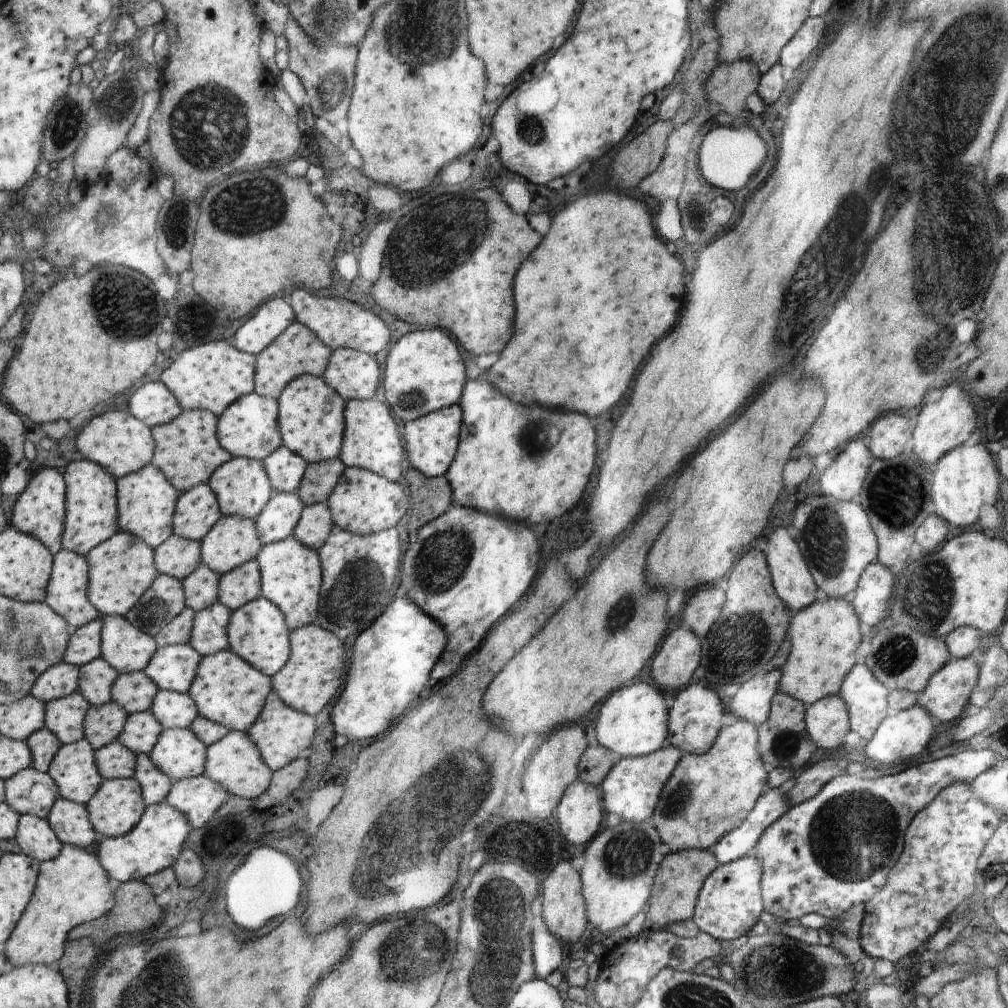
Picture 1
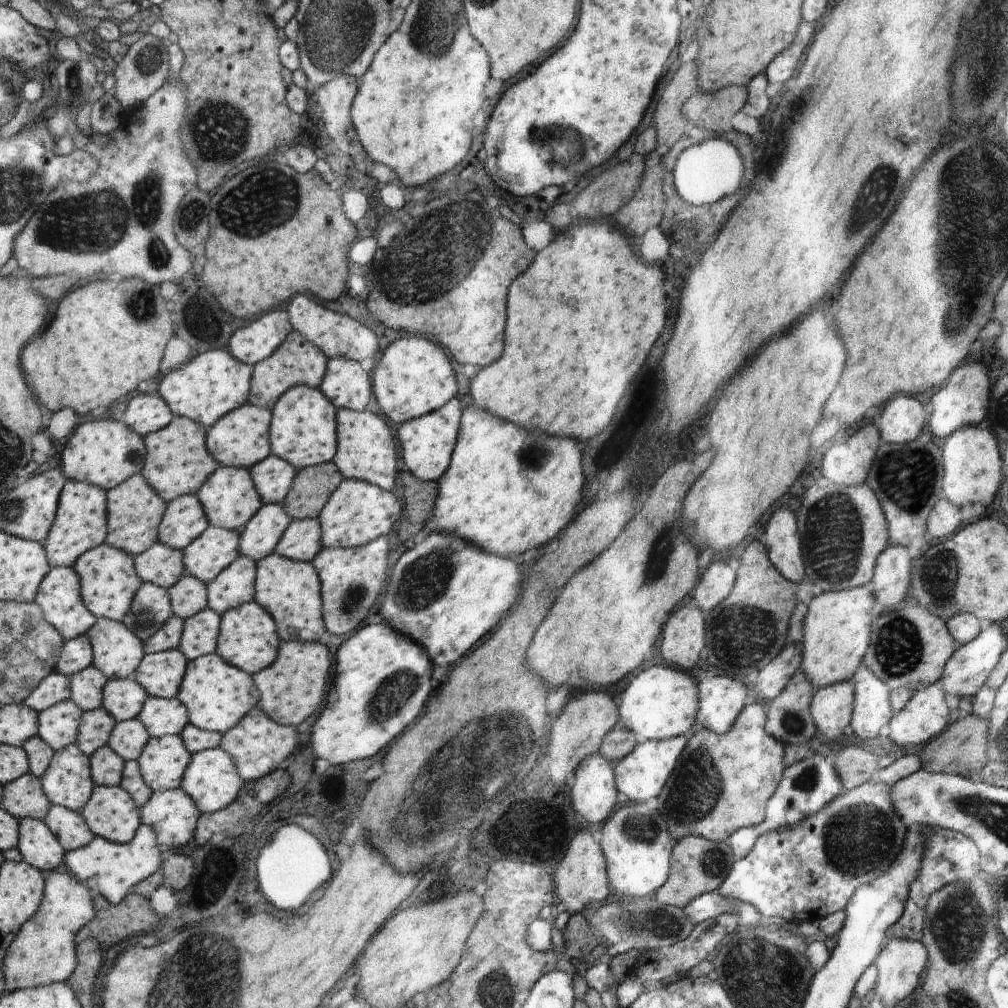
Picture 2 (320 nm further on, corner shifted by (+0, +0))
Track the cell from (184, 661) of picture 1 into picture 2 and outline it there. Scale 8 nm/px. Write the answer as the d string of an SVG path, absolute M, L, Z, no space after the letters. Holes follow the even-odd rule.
M177 649L148 653L135 678L151 696L175 698L181 692L189 662Z

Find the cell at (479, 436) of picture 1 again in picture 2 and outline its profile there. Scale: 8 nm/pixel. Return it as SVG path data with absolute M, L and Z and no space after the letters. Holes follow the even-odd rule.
M470 406L466 408L466 418L462 418L462 438L458 438L458 454L454 454L454 466L450 466L450 474L446 474L446 478L442 478L442 482L437 483L440 488L438 502L434 504L434 514L431 514L426 530L454 534L462 540L474 542L488 554L512 558L524 554L530 548L538 548L546 544L562 528L568 526L568 522L576 512L578 502L582 500L584 474L580 464L580 450L572 440L550 436L544 430L528 432L524 428L518 428L514 424L508 424L492 416L482 408ZM536 474L538 476L550 474L552 480L536 480L534 478Z

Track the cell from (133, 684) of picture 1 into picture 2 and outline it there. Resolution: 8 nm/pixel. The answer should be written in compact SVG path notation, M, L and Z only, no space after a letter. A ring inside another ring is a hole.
M133 678L110 680L105 689L105 708L118 720L133 720L140 717L148 698L148 690Z

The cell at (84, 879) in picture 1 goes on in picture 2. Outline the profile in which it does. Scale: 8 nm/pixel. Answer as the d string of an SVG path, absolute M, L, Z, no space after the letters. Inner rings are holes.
M54 872L44 898L45 902L42 902L38 913L30 918L14 940L9 951L10 958L4 961L8 966L7 993L69 982L80 964L76 936L88 922L96 918L98 895L74 872Z

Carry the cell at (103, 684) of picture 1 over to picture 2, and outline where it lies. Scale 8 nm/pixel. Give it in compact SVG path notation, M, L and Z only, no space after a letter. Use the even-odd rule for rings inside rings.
M96 666L73 677L73 700L86 712L105 707L105 689L110 678Z

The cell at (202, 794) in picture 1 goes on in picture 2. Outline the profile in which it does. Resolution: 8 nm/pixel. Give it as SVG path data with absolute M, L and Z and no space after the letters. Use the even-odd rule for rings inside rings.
M182 788L156 791L142 813L143 823L158 830L160 842L167 849L193 842L202 814Z

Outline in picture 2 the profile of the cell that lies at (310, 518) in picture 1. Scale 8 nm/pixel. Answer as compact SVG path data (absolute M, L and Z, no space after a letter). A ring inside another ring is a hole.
M318 517L294 519L285 532L286 538L278 542L275 554L299 562L311 562L321 553L322 522Z

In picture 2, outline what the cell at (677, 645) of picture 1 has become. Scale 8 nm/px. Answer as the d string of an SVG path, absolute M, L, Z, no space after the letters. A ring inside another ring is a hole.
M682 606L670 616L670 622L666 622L666 634L662 634L662 656L668 664L674 664L678 668L690 670L698 660L700 652L706 646L704 644L704 618L702 612L694 606Z

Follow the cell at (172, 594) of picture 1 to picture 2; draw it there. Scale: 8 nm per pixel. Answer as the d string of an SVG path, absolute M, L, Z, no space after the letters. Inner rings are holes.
M145 582L134 600L133 610L123 622L146 642L154 638L172 616L167 589L154 582Z

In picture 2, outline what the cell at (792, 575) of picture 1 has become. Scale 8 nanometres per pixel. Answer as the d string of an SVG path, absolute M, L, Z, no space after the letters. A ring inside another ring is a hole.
M780 508L772 514L764 534L766 546L770 546L770 558L774 558L774 566L778 566L778 570L782 570L790 582L798 584L804 578L804 566L800 558L796 516L788 508Z

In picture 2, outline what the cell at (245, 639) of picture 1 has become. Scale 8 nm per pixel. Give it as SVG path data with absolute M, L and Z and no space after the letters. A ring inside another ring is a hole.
M248 602L222 615L217 654L231 666L254 675L270 667L280 655L281 638L273 616L260 603Z

